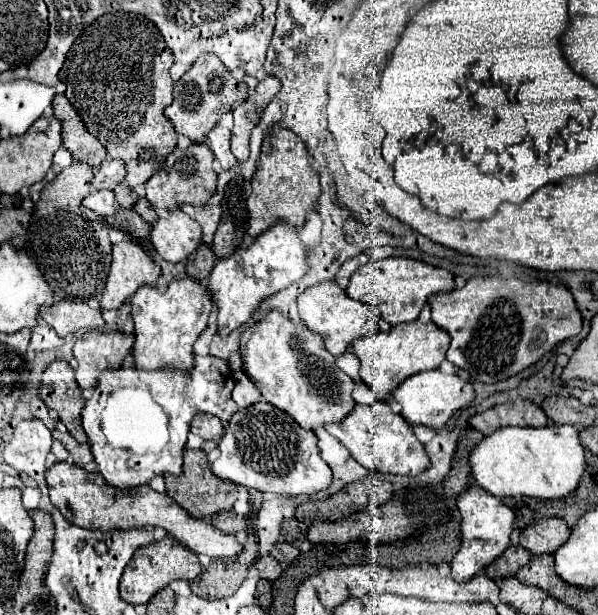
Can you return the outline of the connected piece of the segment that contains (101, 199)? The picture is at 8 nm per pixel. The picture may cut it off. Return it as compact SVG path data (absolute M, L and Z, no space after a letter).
M99 190L89 194L83 200L83 206L89 210L95 210L101 216L111 216L117 210L117 202L115 202L115 194L111 190Z

